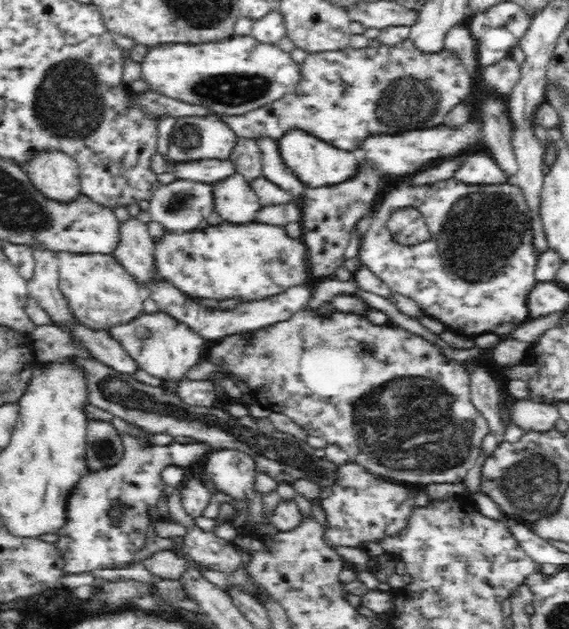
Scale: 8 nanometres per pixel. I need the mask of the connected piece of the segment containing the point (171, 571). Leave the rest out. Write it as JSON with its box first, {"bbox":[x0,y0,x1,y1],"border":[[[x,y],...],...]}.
{"bbox":[142,549,190,580],"border":[[[169,549],[154,553],[142,560],[145,568],[162,579],[179,580],[190,566],[188,556],[178,555]]]}

